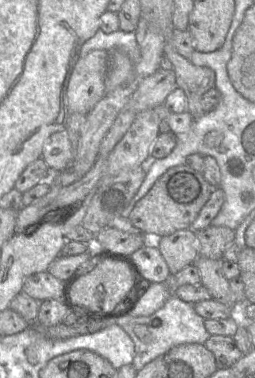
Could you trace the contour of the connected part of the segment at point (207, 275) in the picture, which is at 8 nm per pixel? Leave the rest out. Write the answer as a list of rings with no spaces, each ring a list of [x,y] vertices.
[[[199,256],[195,265],[201,275],[201,284],[210,292],[212,298],[224,304],[235,306],[237,304],[230,289],[230,280],[223,275],[223,260]]]

